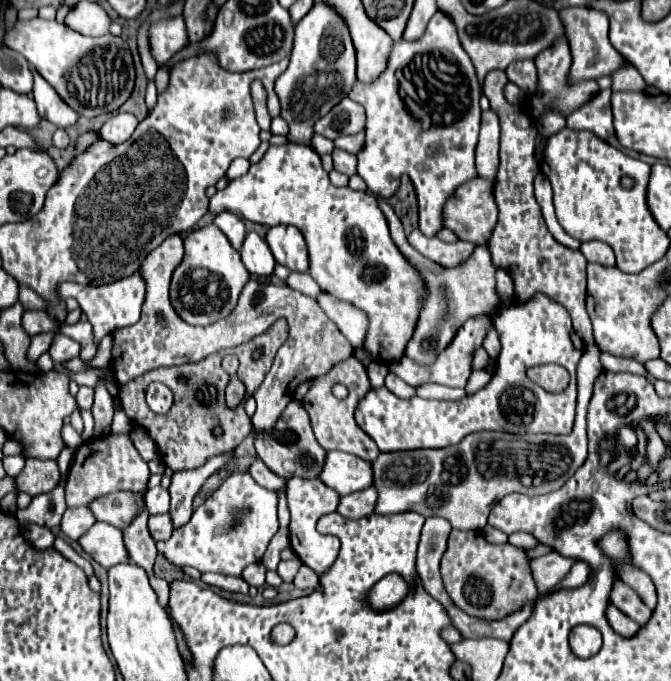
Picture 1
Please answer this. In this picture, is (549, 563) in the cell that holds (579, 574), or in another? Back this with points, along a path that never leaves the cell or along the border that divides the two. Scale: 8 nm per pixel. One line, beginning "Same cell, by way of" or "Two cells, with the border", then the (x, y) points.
Two cells, with the border (555, 590), (556, 586), (559, 586), (564, 581), (564, 578), (570, 573), (572, 566), (577, 561)

